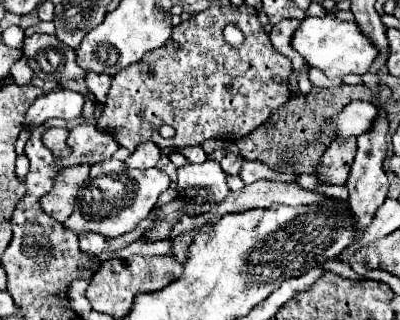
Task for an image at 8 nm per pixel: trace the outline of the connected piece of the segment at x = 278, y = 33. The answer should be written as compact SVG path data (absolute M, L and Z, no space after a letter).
M289 19L289 21L281 21L281 23L273 25L273 29L271 29L271 33L269 33L269 39L271 39L273 47L275 47L279 53L283 53L283 55L287 55L287 57L291 59L293 71L297 71L297 67L301 65L301 61L305 61L305 59L289 45L289 43L291 43L291 37L293 37L293 33L295 33L297 27L299 27L299 21Z

